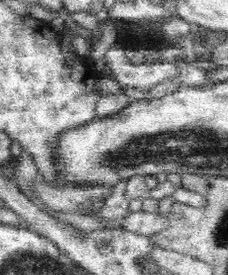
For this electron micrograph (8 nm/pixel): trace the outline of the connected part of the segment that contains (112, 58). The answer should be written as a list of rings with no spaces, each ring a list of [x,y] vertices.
[[[113,46],[106,53],[106,59],[106,69],[115,74],[118,88],[128,91],[136,89],[147,92],[163,82],[173,84],[171,80],[181,81],[181,69],[177,63],[169,64],[160,60],[157,64],[133,65],[127,60],[125,48],[122,46]]]

